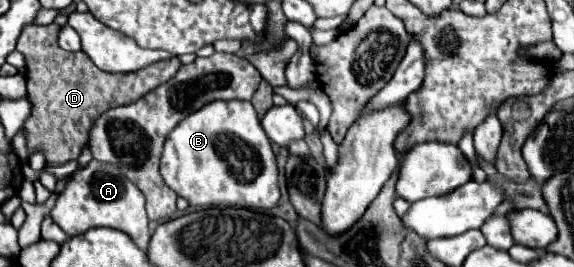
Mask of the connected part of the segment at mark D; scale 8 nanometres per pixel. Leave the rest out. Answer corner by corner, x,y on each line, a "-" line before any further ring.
55,23
48,26
28,24
16,44
16,50
24,54
26,60
24,78
28,84
28,98
32,100
32,114
24,124
28,136
28,152
42,148
50,166
58,166
80,156
82,146
90,138
90,128
102,112
136,102
138,98
146,96
146,92
170,80
182,66
174,56
170,60
150,64
138,72
108,74
100,68
94,68
82,50
62,50
56,42
60,28

